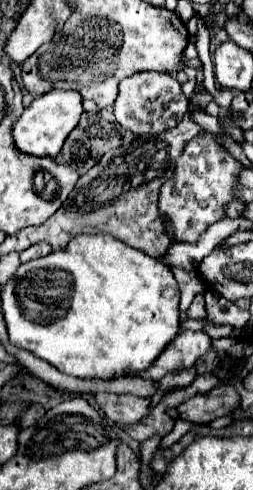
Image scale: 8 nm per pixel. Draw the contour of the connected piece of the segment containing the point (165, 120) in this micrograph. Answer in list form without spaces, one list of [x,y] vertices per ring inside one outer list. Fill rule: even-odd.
[[[142,71],[142,73],[136,73],[136,75],[126,77],[124,81],[120,81],[118,89],[120,89],[120,93],[118,93],[118,99],[114,103],[116,121],[124,129],[132,131],[138,137],[156,135],[162,129],[170,129],[188,111],[188,99],[182,93],[180,83],[168,73]]]

